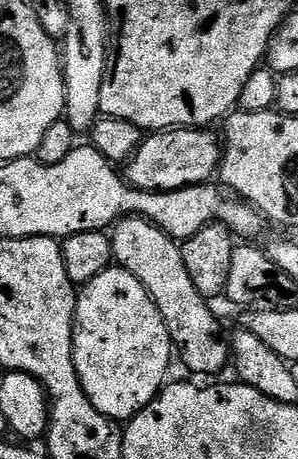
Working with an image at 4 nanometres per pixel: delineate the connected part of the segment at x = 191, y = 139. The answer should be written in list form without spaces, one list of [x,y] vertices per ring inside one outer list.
[[[178,127],[146,134],[127,163],[129,186],[140,191],[178,191],[208,184],[212,180],[209,178],[218,174],[223,150],[222,140],[211,132],[200,127]]]

